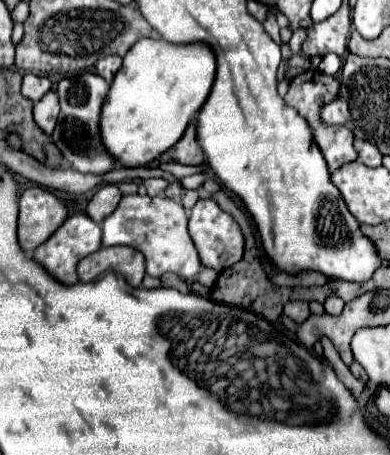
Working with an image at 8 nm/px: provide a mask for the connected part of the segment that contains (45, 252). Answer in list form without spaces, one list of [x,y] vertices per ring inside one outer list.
[[[72,214],[66,218],[66,222],[44,242],[34,250],[34,260],[40,262],[58,282],[62,284],[76,284],[78,282],[78,272],[76,266],[78,262],[96,252],[102,246],[102,228],[94,220],[90,220],[84,214]]]

